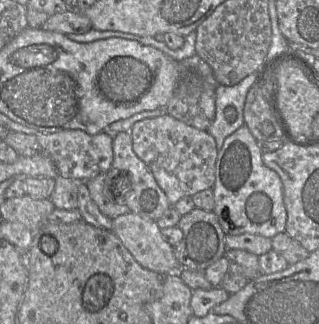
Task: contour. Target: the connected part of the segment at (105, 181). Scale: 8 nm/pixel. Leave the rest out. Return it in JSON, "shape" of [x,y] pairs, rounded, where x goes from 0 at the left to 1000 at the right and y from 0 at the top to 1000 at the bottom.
{"shape":[[[342,522],[292,552],[270,559],[282,605],[310,648],[348,676],[373,664],[404,657],[408,648],[389,627],[389,608],[364,596],[364,583],[342,583],[345,552],[370,537],[379,540],[370,522]]]}

